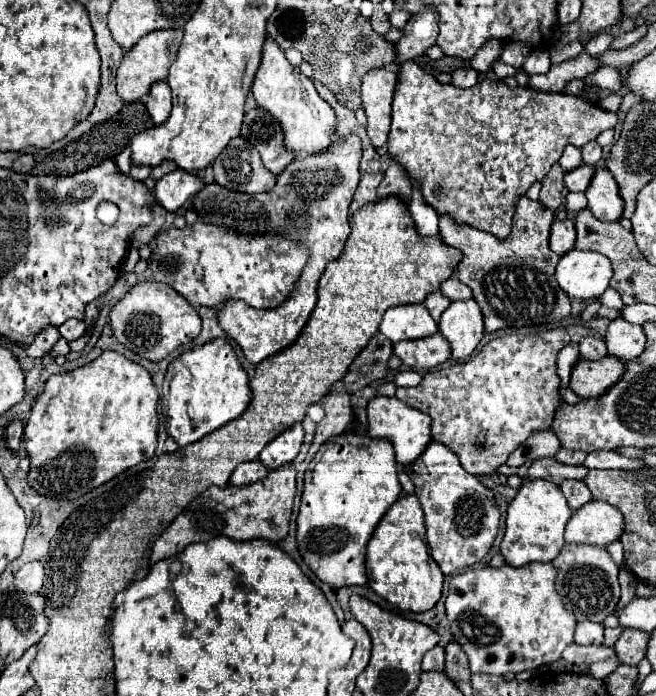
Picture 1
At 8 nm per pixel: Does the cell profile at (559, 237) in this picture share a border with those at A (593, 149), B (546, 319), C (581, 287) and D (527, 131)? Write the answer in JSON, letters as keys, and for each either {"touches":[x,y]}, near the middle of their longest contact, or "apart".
{"A":"apart","B":{"touches":[548,242]},"C":{"touches":[568,251]},"D":"apart"}

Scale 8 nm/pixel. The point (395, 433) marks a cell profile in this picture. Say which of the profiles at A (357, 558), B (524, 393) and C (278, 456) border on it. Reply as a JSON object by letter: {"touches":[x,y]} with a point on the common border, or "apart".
{"A":{"touches":[385,440]},"B":{"touches":[422,411]},"C":"apart"}

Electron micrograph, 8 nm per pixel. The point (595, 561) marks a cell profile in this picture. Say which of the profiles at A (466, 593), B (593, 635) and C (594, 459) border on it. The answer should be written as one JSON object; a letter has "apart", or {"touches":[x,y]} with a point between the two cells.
{"A":{"touches":[560,594]},"B":{"touches":[590,621]},"C":"apart"}

